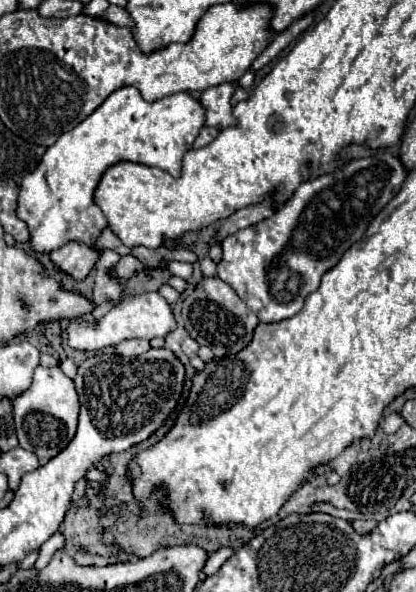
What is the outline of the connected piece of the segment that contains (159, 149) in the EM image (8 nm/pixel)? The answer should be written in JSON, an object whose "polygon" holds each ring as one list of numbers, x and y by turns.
{"polygon":[[124,87,112,93,92,115,88,115,82,123,78,123,68,133,60,135,60,139,46,149,38,167,28,175,24,175,18,193,16,215,28,225,32,251,52,253,54,249,60,249,70,241,78,241,88,247,94,247,94,241,108,227,108,221,94,199,94,191,104,171,120,161,132,161,142,165,154,165,168,171,172,177,180,177,182,155,192,147,202,125,204,125,204,109,192,93,168,95,154,103,144,101,136,87]]}

